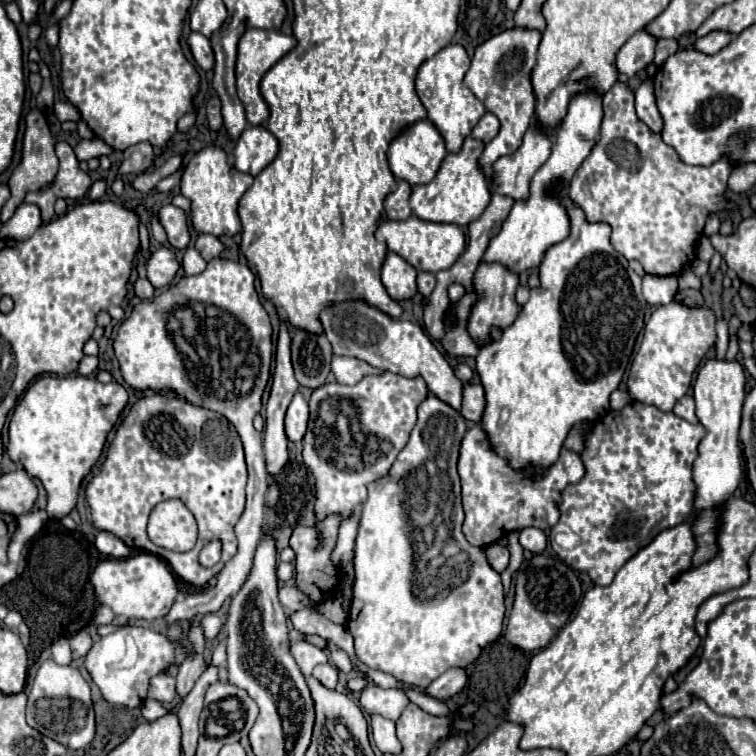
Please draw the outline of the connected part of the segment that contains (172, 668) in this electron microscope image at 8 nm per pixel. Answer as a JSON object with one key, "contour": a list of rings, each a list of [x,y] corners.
{"contour":[[[170,664],[164,672],[156,674],[150,680],[148,698],[154,698],[162,704],[170,702],[176,696],[176,674],[178,674],[178,664]]]}

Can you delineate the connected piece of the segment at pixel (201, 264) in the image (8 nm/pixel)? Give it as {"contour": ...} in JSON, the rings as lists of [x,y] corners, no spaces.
{"contour":[[[190,246],[184,254],[184,260],[182,260],[182,268],[188,276],[192,274],[200,274],[204,268],[206,268],[206,260],[198,254],[198,250],[194,246]]]}

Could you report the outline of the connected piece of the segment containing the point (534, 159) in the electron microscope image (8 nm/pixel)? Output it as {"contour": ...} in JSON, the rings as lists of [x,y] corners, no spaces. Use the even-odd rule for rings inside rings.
{"contour":[[[530,124],[522,146],[514,154],[500,156],[492,164],[494,176],[490,180],[490,190],[514,200],[528,200],[530,182],[540,166],[548,160],[550,152],[552,140],[548,132],[540,130],[536,124]]]}

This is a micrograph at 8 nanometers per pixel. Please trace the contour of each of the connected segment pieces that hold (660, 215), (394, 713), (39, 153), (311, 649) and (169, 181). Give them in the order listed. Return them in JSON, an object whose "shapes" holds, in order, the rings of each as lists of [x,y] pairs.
{"shapes":[[[[616,82],[602,96],[602,130],[592,154],[576,170],[568,194],[586,212],[588,222],[608,222],[612,226],[612,246],[626,258],[638,260],[646,274],[654,276],[676,276],[694,262],[696,244],[702,236],[708,216],[724,212],[726,216],[738,214],[738,206],[724,198],[728,190],[728,176],[736,166],[730,156],[722,156],[712,166],[690,166],[684,164],[676,150],[668,146],[660,134],[652,132],[634,110],[634,92],[628,84]]],[[[368,684],[362,690],[360,704],[368,714],[380,714],[390,720],[398,720],[402,710],[408,704],[408,698],[402,688],[392,688],[392,690],[382,690],[374,684]]],[[[38,108],[30,110],[28,116],[26,116],[26,132],[24,132],[24,142],[22,142],[22,162],[14,168],[14,172],[12,172],[10,180],[8,180],[10,198],[2,208],[2,222],[8,222],[14,216],[16,208],[24,202],[26,192],[40,190],[42,186],[48,186],[54,180],[54,176],[58,172],[58,158],[56,158],[56,152],[54,152],[56,142],[58,140],[50,134],[46,116]]],[[[296,642],[296,644],[292,644],[292,656],[298,662],[298,666],[300,666],[300,670],[302,670],[304,676],[310,676],[312,670],[314,670],[314,666],[324,664],[328,660],[326,654],[324,654],[324,650],[320,650],[314,644],[308,644],[308,642]]],[[[182,166],[174,174],[159,181],[158,184],[154,188],[156,192],[169,192],[175,186],[178,186],[180,184],[183,171],[184,171],[184,168]]]]}

